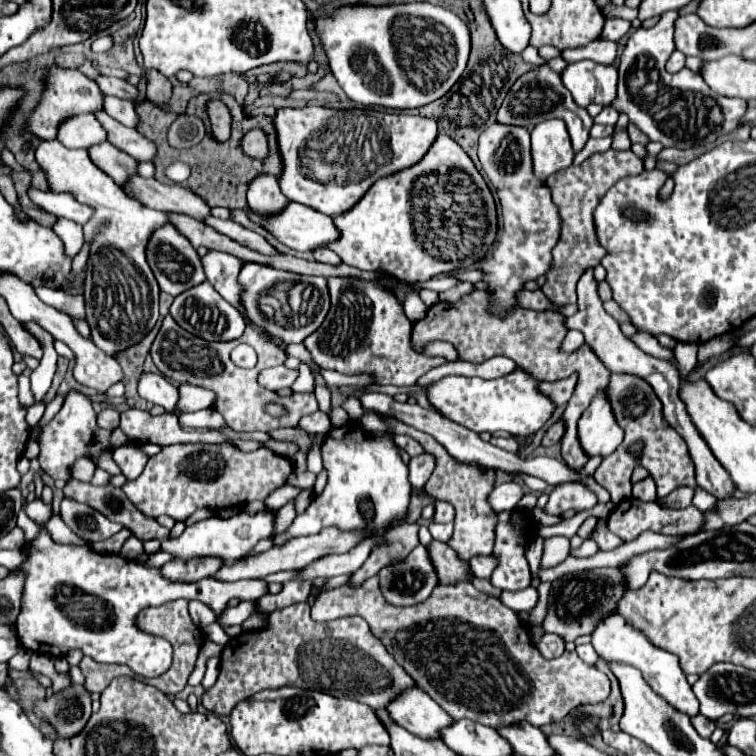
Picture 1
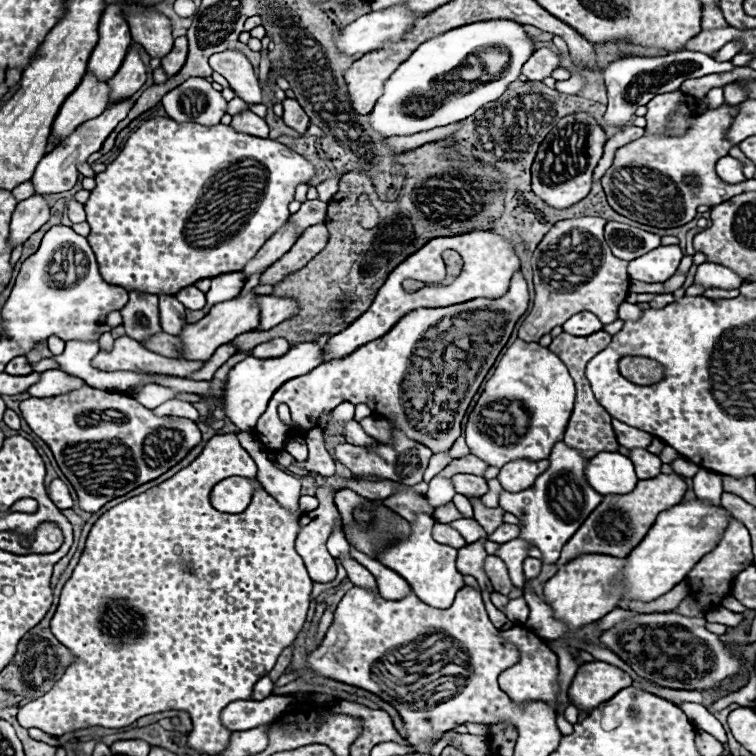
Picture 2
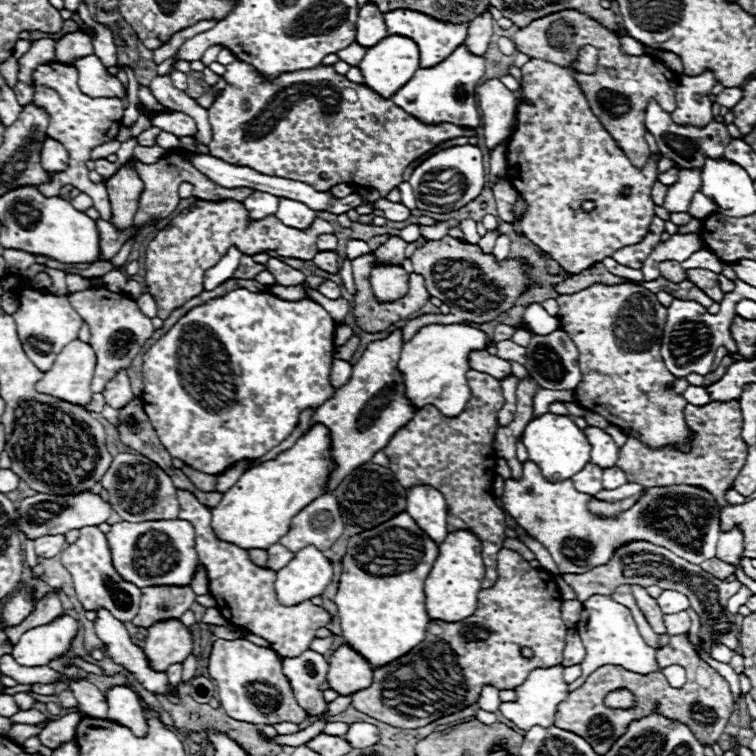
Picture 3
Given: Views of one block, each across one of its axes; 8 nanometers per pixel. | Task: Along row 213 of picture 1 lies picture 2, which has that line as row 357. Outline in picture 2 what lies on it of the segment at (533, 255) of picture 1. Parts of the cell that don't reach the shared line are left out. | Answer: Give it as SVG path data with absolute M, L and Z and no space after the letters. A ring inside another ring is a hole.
M518 338L500 358L496 372L490 376L490 380L486 380L484 392L468 416L464 438L466 438L472 454L482 458L488 466L500 468L514 458L546 460L550 456L554 442L560 442L564 438L566 422L570 420L570 410L574 406L574 394L576 394L574 382L568 374L568 368L564 366L564 362L556 354L552 354L548 348L538 346L538 342L524 342ZM504 398L510 402L518 400L522 404L524 412L528 414L528 430L526 430L524 438L520 438L516 444L498 446L488 434L480 432L478 422L480 422L482 408L486 408L490 402L500 402Z

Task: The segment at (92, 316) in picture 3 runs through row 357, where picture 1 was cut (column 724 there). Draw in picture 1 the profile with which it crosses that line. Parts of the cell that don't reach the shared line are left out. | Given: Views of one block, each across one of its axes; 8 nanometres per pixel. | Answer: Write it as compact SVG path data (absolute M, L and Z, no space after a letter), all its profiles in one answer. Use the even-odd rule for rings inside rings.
M666 12L660 16L654 28L638 28L628 36L620 56L618 94L610 106L618 112L624 112L630 122L636 124L652 142L686 150L714 144L720 136L734 132L742 124L746 102L742 98L716 94L702 76L688 78L688 68L682 68L676 74L666 72L666 60L674 52L672 24L676 16L678 12Z

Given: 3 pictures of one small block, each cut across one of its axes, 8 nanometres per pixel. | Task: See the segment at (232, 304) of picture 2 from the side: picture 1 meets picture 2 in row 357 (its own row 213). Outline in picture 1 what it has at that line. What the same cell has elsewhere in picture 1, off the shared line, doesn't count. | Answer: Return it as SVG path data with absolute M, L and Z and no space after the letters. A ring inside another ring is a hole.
M134 176L126 184L128 196L136 198L144 206L150 206L154 210L164 212L178 212L192 216L200 222L204 222L210 216L210 206L194 192L178 186L178 184L162 184L156 178L142 178Z

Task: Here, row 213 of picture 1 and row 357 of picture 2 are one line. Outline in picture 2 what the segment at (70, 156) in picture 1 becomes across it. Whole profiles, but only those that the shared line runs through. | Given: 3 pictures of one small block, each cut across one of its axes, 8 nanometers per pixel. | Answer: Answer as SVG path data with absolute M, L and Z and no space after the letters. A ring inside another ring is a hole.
M120 336L114 340L110 352L98 352L92 360L92 366L98 370L150 370L156 374L170 374L170 376L186 376L202 366L202 362L178 362L160 354L146 350L140 342Z

